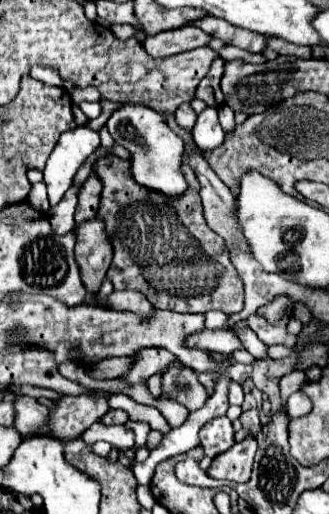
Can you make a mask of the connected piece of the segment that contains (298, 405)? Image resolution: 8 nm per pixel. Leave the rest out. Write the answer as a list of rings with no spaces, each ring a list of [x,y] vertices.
[[[300,392],[292,394],[292,396],[288,398],[286,406],[288,406],[288,414],[290,414],[292,418],[304,416],[304,414],[308,414],[308,412],[312,410],[312,402],[310,402],[310,398],[306,398],[306,394],[300,394]]]

